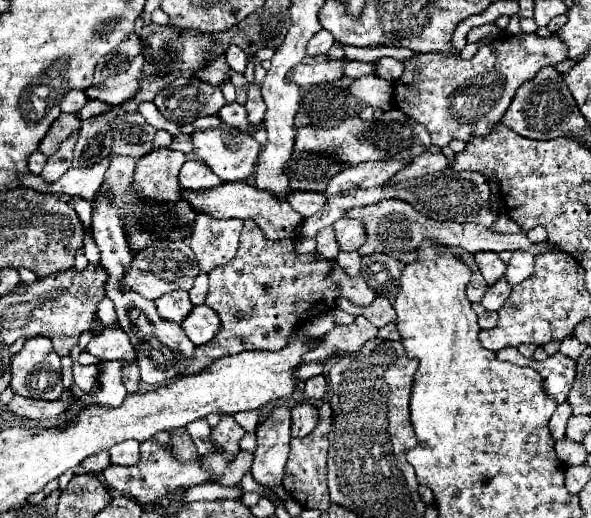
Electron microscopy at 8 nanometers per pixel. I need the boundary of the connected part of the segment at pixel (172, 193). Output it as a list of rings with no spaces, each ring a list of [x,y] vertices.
[[[154,149],[138,159],[132,193],[138,201],[176,203],[180,199],[178,171],[186,155],[172,149]]]

